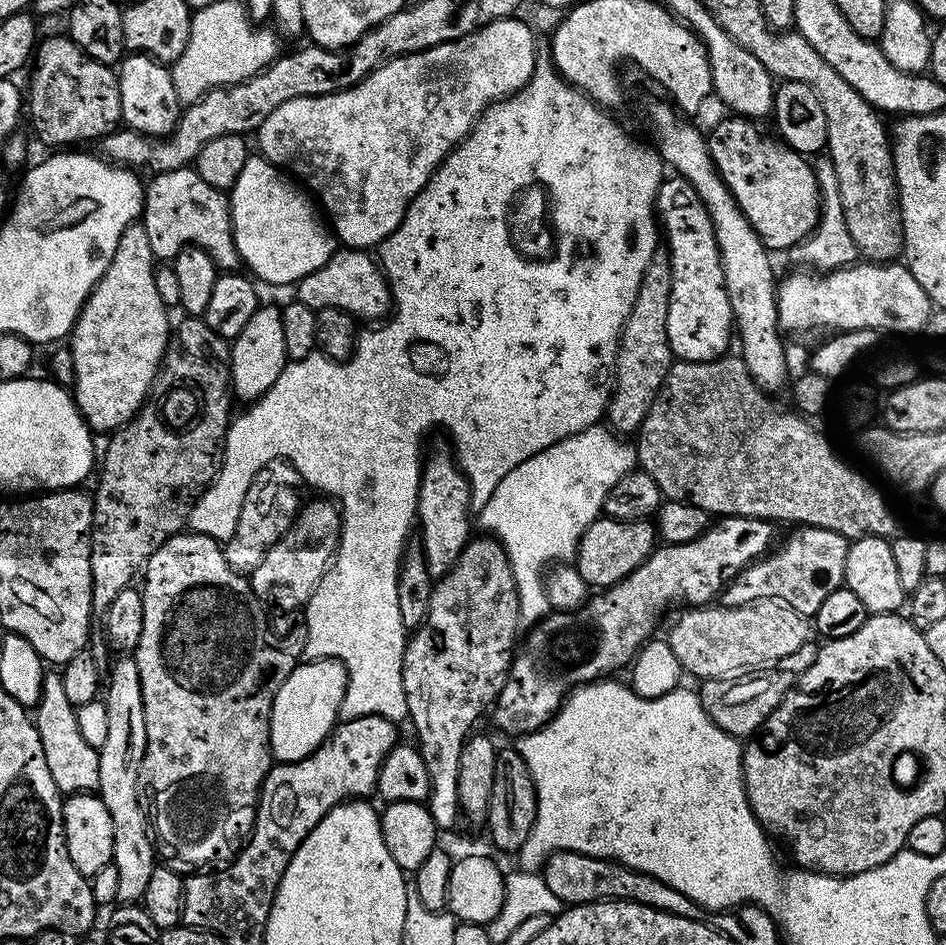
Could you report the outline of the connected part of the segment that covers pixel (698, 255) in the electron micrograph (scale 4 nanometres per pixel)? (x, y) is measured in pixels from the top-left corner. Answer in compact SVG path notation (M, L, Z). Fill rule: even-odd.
M668 178L660 185L656 196L656 211L662 221L662 236L666 241L668 257L672 263L670 286L670 311L666 314L666 338L670 338L670 350L676 360L710 362L729 351L728 343L734 340L734 317L728 295L724 289L724 271L720 251L714 238L714 226L706 206L698 194L683 178Z

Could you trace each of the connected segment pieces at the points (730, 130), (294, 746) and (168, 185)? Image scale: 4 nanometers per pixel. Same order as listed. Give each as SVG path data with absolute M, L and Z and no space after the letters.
M735 114L718 121L706 136L709 156L765 248L787 250L816 230L821 207L819 184L813 165L801 153L779 139L763 136L752 124L751 119Z
M341 660L297 663L274 698L268 743L272 747L273 757L277 761L287 762L309 756L336 727L347 689L348 671Z
M192 166L158 172L151 179L152 181L147 181L144 190L142 223L146 230L146 238L150 238L153 257L160 262L171 262L178 254L178 250L191 246L206 250L206 254L210 254L210 258L216 263L217 269L239 269L242 261L232 233L232 210L229 197L221 189L210 186L210 182L205 182L202 174L198 174Z

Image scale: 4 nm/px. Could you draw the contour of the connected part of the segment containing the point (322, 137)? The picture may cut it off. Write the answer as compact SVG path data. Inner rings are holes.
M516 19L495 20L482 26L477 32L471 32L468 36L457 40L447 40L445 44L439 44L409 56L394 58L383 64L381 68L373 70L361 84L355 84L353 88L325 96L307 96L306 98L294 98L290 102L282 102L282 106L278 106L278 110L274 110L270 114L270 118L266 118L266 122L262 122L262 126L255 133L254 139L260 143L259 155L279 169L287 169L297 181L305 180L305 182L300 182L306 185L307 191L315 197L319 207L326 213L327 219L330 221L331 231L341 245L361 250L375 249L400 225L412 199L423 190L426 182L434 174L434 170L444 161L444 157L468 137L468 132L476 125L476 119L484 112L485 108L493 104L495 100L503 100L505 96L519 92L521 86L532 77L532 71L538 59L536 40L532 37L531 30L522 21Z

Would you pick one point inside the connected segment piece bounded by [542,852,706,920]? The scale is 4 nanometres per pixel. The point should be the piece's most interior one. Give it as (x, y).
(575, 879)

